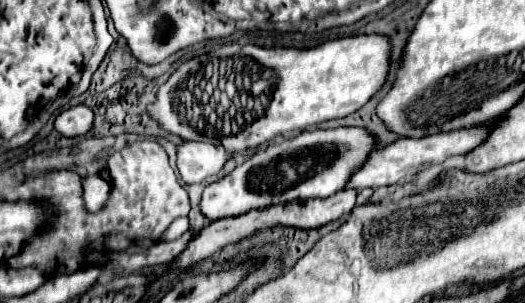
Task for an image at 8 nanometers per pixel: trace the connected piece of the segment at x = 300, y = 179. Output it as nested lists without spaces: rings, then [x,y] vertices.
[[[333,128],[333,130],[313,130],[313,132],[301,132],[295,138],[271,144],[267,150],[253,154],[247,158],[241,166],[237,166],[231,174],[225,178],[209,184],[203,190],[201,196],[201,212],[209,220],[221,220],[227,216],[239,216],[247,214],[249,210],[261,210],[271,204],[283,204],[283,202],[293,202],[295,198],[327,198],[339,190],[343,190],[343,182],[351,176],[351,170],[367,158],[371,150],[375,150],[375,138],[367,134],[363,128]]]

